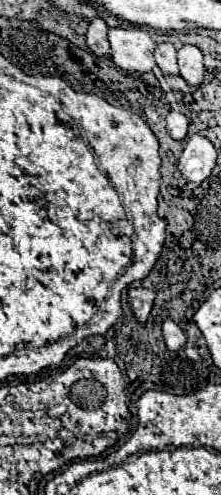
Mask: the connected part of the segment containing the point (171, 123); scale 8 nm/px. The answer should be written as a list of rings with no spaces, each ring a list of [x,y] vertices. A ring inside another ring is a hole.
[[[169,111],[167,115],[167,131],[173,139],[185,139],[187,137],[187,127],[189,127],[189,119],[179,113],[179,111]]]

